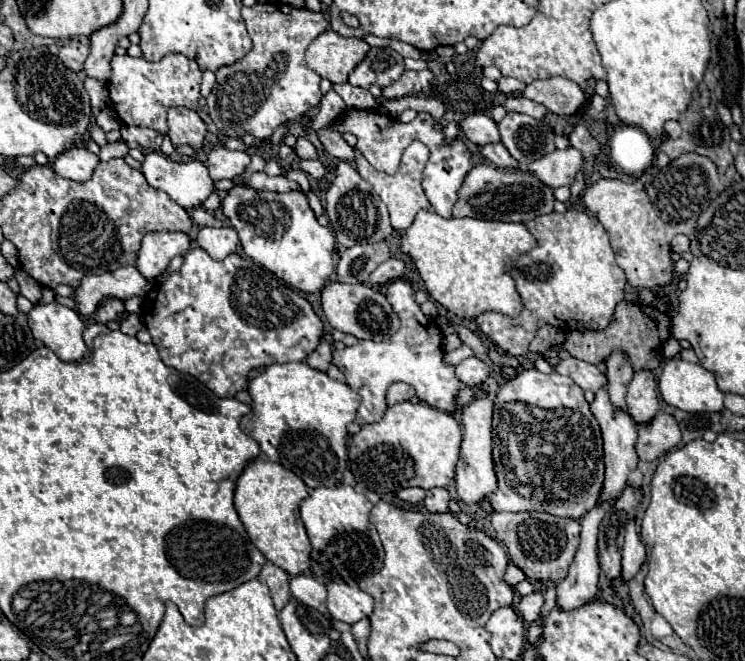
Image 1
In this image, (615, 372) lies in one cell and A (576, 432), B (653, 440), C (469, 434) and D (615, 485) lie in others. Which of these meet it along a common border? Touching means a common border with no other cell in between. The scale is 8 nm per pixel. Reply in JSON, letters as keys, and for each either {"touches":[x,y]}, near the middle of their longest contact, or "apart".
{"A":"apart","B":"apart","C":"apart","D":{"touches":[611,402]}}

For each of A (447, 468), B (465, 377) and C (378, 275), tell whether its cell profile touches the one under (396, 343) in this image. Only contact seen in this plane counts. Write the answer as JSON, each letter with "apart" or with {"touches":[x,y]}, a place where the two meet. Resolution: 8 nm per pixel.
{"A":{"touches":[437,408]},"B":{"touches":[456,376]},"C":{"touches":[396,278]}}

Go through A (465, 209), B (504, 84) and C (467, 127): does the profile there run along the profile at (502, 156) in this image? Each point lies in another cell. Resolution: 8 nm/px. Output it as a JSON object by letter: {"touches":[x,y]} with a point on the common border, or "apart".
{"A":{"touches":[503,168]},"B":"apart","C":{"touches":[489,143]}}

